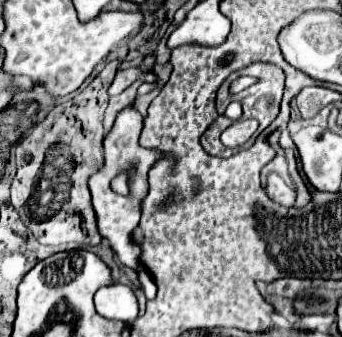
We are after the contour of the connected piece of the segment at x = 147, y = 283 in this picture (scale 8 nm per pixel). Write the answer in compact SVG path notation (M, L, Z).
M146 270L138 271L138 278L146 298L150 300L154 299L157 287L152 279L152 275L150 275Z

